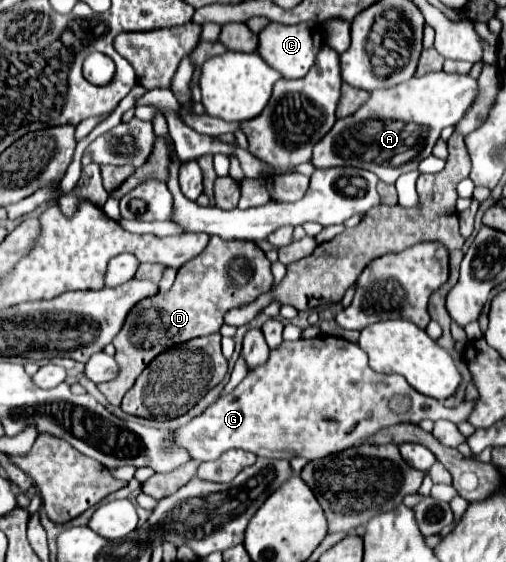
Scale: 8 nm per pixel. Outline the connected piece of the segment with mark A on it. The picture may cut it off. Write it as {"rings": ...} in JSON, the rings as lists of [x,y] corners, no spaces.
{"rings":[[[444,71],[412,77],[396,87],[372,91],[368,101],[350,117],[338,119],[324,139],[314,147],[312,163],[320,167],[360,167],[372,171],[380,181],[394,185],[396,179],[432,153],[444,127],[456,125],[478,93],[476,79],[470,75],[450,75]]]}

